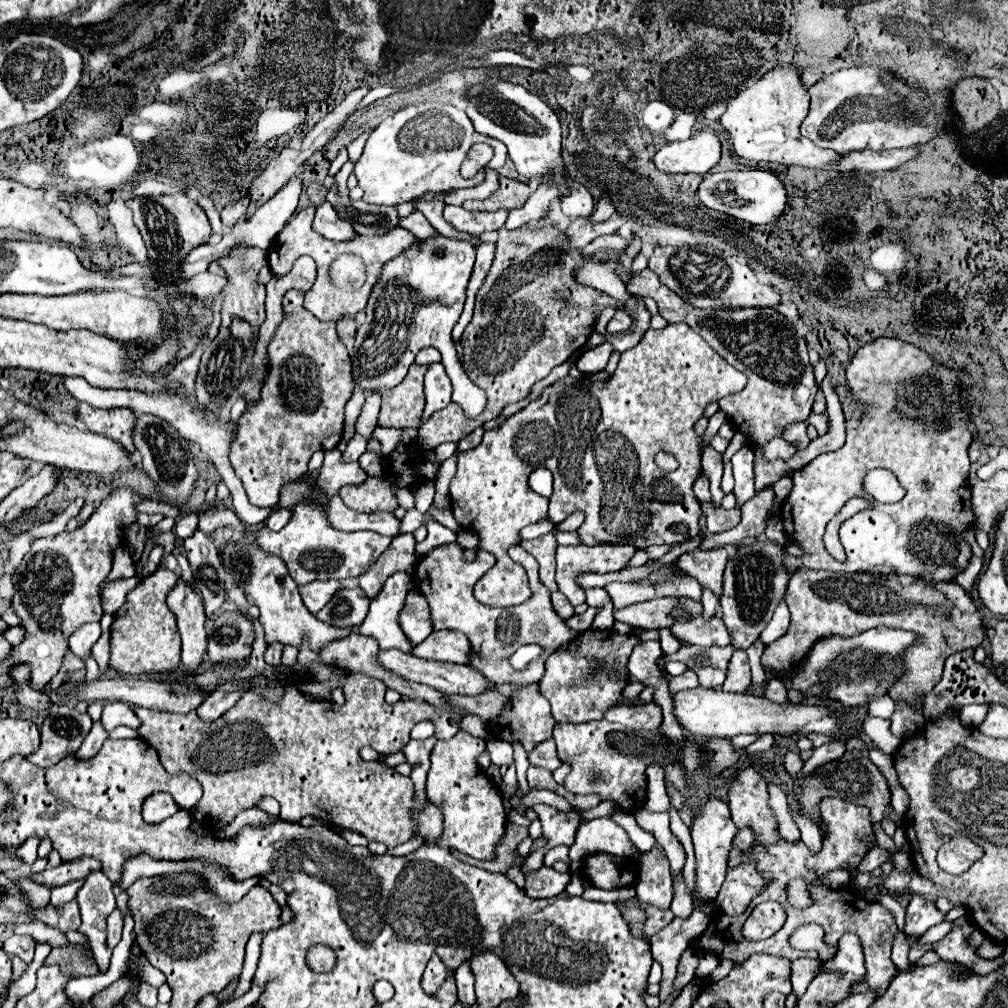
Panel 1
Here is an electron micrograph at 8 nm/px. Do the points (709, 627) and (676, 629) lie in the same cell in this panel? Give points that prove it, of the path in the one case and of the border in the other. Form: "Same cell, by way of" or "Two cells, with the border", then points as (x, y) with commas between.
Same cell, by way of (705, 629)

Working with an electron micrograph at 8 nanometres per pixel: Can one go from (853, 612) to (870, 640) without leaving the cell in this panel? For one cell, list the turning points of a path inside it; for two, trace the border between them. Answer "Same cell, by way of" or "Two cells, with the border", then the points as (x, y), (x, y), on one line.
Two cells, with the border (823, 638), (833, 635), (855, 636), (860, 632), (865, 632), (867, 629), (881, 625), (909, 631)

